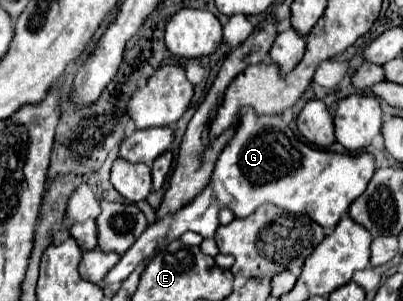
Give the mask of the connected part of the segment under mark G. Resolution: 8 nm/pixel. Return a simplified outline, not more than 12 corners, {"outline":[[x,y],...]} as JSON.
{"outline":[[279,115],[241,117],[207,189],[149,225],[101,283],[121,283],[185,231],[261,203],[333,229],[365,191],[371,153],[295,139]]}

